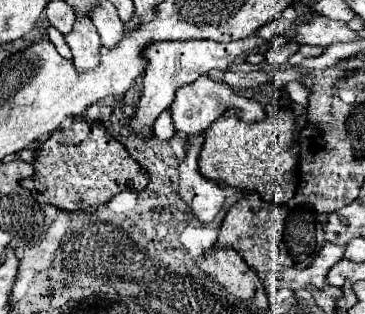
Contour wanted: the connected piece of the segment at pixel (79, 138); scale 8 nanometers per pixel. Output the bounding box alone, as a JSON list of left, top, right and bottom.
[22,120,148,212]

